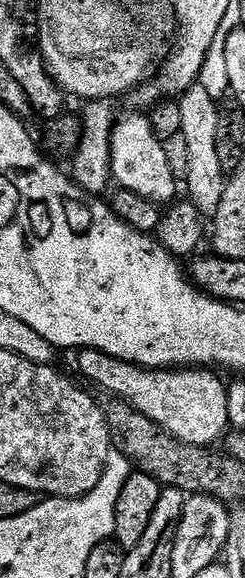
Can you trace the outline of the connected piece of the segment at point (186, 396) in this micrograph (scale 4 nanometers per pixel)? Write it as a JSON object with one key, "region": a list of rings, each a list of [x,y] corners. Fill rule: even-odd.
{"region":[[[81,350],[76,359],[80,371],[92,383],[97,383],[104,391],[109,391],[109,396],[117,400],[131,403],[137,411],[150,417],[159,427],[164,428],[168,434],[189,443],[195,447],[211,448],[212,443],[218,444],[225,438],[228,426],[228,388],[225,380],[220,380],[212,369],[149,369],[137,367],[134,363],[127,363],[121,359],[110,357],[101,351]]]}

